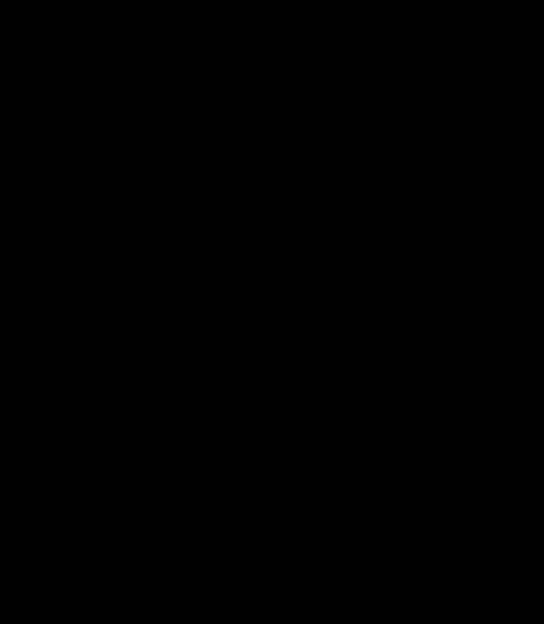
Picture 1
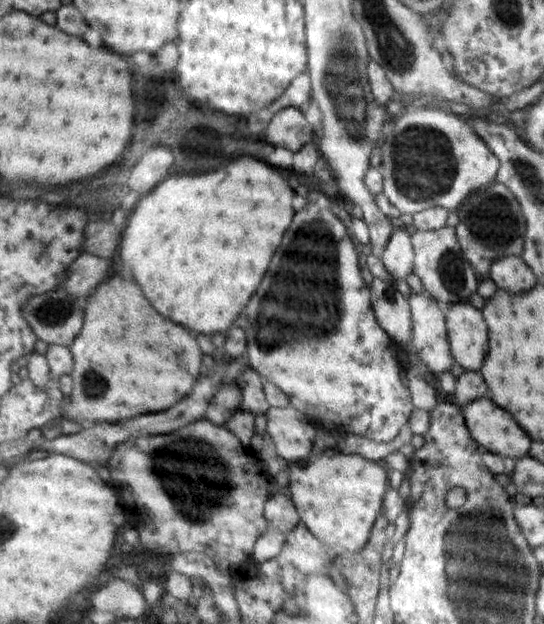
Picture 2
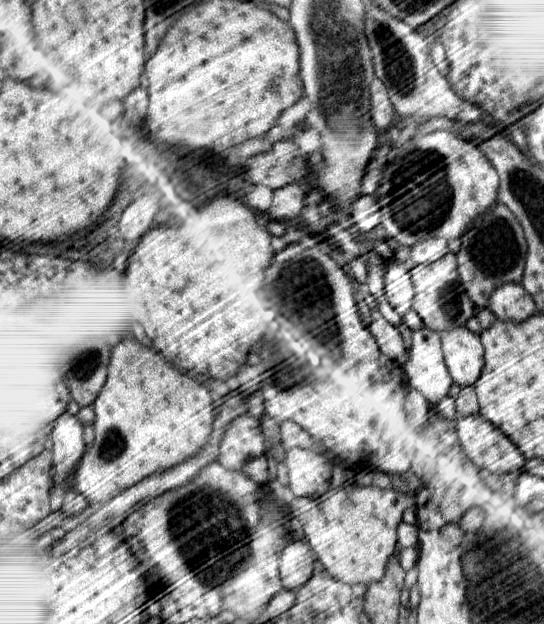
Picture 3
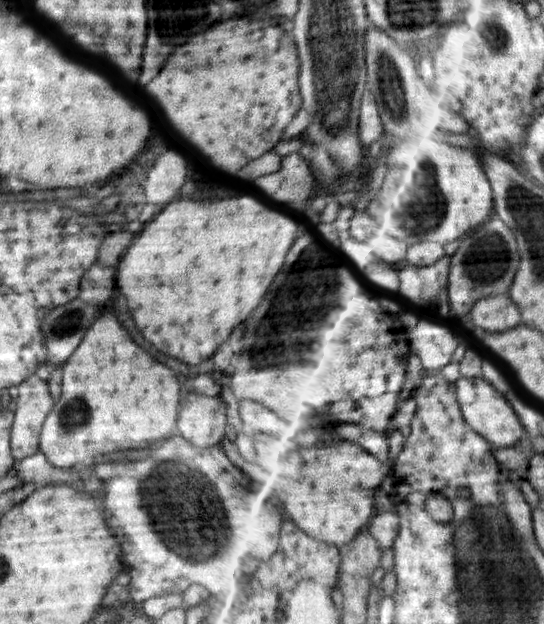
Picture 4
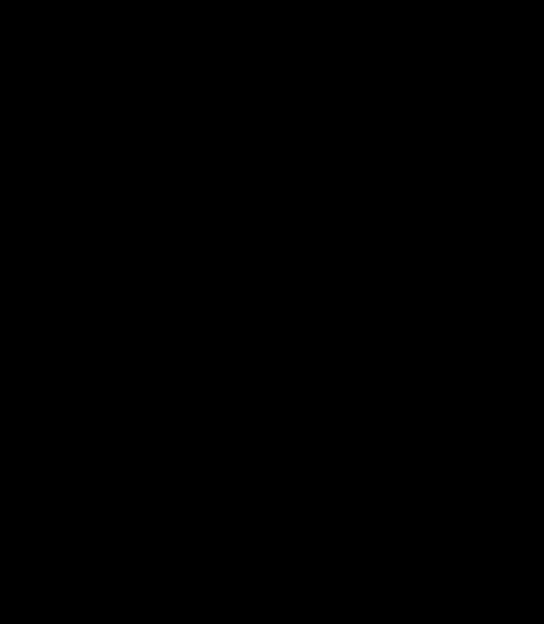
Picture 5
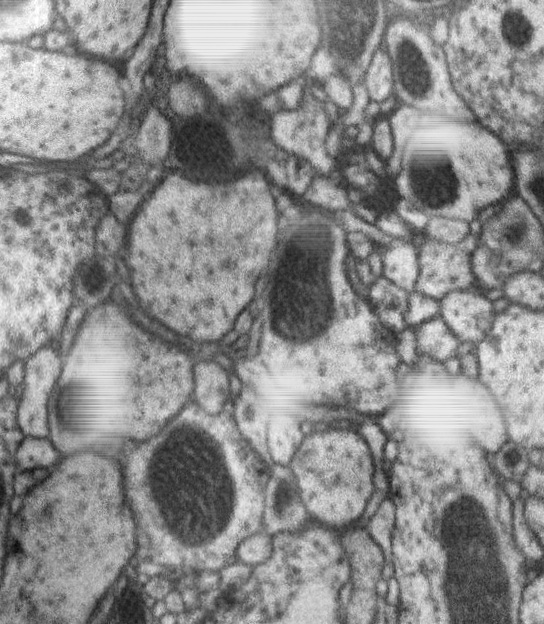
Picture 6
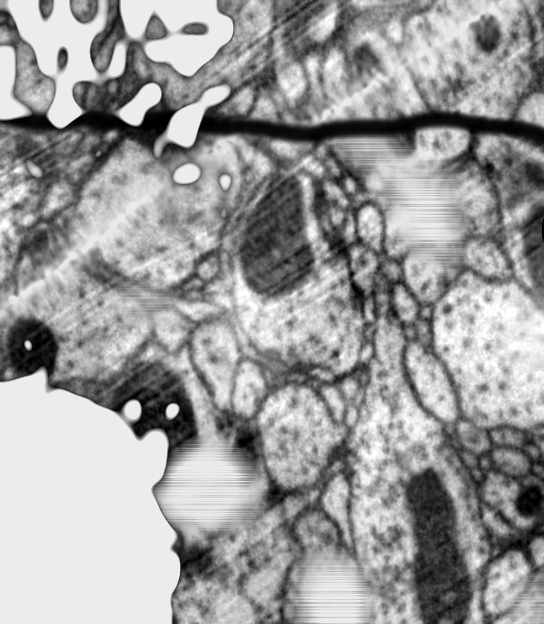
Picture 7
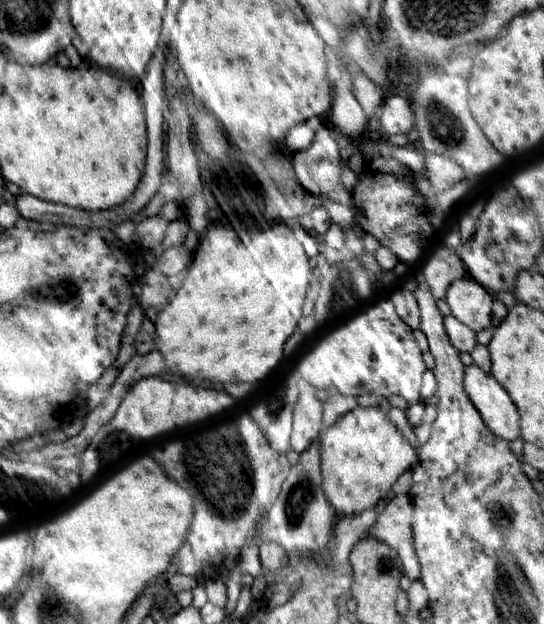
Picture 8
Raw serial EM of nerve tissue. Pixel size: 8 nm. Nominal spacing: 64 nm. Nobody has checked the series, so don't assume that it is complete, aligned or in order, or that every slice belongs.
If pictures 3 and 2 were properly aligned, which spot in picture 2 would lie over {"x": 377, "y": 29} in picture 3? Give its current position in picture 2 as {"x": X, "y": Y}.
{"x": 374, "y": 12}

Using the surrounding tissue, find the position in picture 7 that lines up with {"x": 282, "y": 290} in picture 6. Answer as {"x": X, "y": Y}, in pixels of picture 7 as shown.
{"x": 251, "y": 243}

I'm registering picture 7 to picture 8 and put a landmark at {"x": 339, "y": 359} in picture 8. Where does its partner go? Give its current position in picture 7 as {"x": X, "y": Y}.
{"x": 285, "y": 328}

